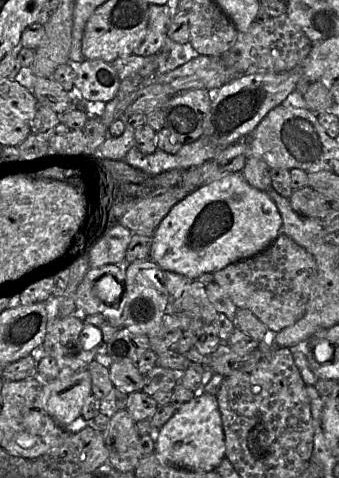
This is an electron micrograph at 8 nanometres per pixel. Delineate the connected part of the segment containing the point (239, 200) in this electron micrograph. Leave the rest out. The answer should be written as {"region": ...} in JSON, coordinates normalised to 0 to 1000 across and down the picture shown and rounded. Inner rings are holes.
{"region":[[[684,362],[602,383],[501,437],[448,492],[442,542],[484,567],[575,584],[602,571],[631,571],[676,552],[761,533],[829,487],[832,454],[791,402],[735,387],[714,362]]]}

